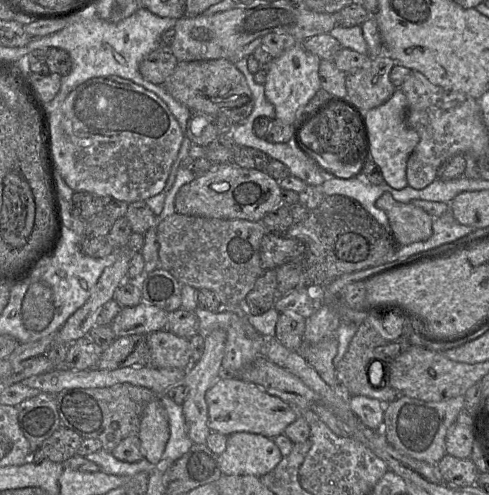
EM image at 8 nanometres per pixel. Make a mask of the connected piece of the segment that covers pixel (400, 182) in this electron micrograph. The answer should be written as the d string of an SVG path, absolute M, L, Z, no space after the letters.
M401 88L394 91L384 104L362 113L365 122L369 155L379 166L385 182L396 190L403 189L407 182L407 161L417 143L418 133L407 124L407 99Z

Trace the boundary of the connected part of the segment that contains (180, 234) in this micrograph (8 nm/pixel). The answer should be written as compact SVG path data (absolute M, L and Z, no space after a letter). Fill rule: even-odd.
M175 212L157 224L159 266L172 274L181 285L189 285L196 290L212 291L221 303L222 309L241 315L246 296L264 272L261 267L260 246L266 233L262 222L188 216Z

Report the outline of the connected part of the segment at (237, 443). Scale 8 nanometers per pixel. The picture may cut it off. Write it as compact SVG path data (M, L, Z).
M247 432L228 435L225 451L217 456L222 475L259 478L272 471L282 458L273 439Z

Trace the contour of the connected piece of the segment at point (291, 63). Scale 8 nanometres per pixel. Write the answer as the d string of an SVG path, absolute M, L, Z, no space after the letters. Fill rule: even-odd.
M298 43L282 56L274 58L269 64L264 84L265 95L274 106L275 118L292 125L291 133L303 119L309 117L309 112L303 112L303 109L322 89L319 77L320 61L321 59L317 55L307 51L302 43Z

